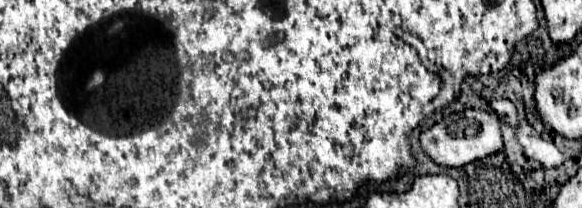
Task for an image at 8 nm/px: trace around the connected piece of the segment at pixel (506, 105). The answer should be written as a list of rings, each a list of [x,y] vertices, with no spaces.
[[[496,98],[496,100],[492,100],[492,108],[496,110],[496,114],[498,114],[508,126],[518,126],[518,112],[516,112],[516,106],[514,106],[510,100]]]

